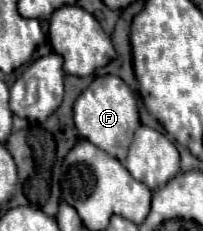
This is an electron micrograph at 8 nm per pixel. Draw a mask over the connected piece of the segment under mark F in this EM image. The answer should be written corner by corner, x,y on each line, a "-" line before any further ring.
115,75
95,77
93,83
75,101
75,127
79,135
97,145
99,149
103,149
105,153
117,157
121,163
125,163
131,137
139,125
141,123
135,97
121,77

